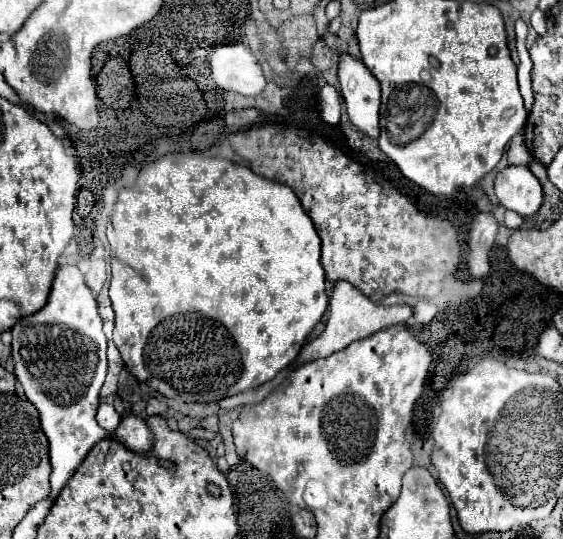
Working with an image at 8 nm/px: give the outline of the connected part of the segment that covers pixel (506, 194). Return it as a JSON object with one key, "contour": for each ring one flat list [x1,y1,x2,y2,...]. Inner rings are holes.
{"contour":[[509,165,495,177,499,203,523,217,531,217,543,203,543,189,525,165]]}

